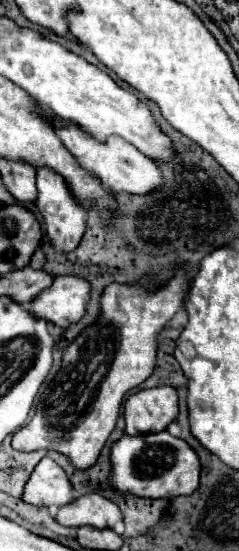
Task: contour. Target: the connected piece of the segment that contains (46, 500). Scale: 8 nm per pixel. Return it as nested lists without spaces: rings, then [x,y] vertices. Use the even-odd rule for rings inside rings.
[[[42,458],[28,478],[22,500],[32,506],[64,506],[74,500],[66,472],[50,458]]]

